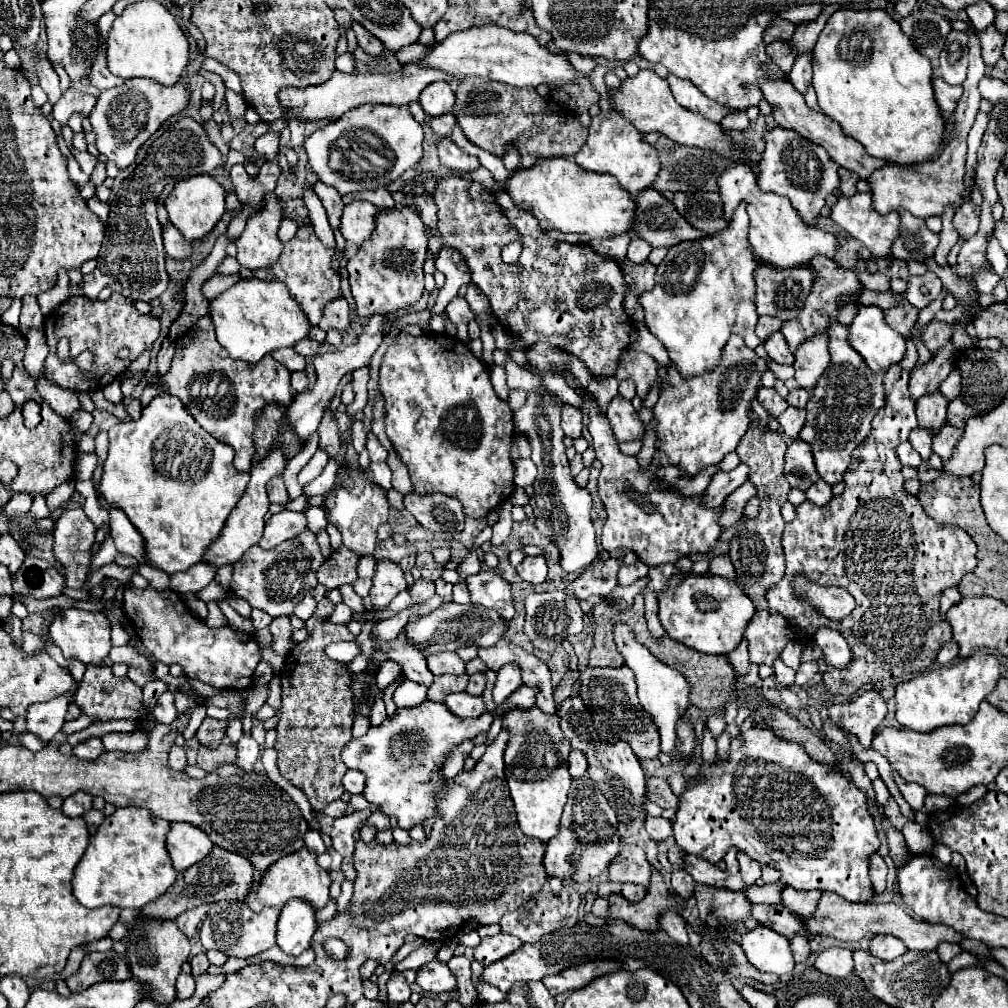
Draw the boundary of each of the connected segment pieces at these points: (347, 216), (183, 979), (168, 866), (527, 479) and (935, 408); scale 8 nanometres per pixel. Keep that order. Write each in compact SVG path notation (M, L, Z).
M361 199L345 205L339 231L349 245L359 247L359 245L363 245L363 241L369 239L369 235L375 227L373 219L375 219L377 211L379 211L379 207L373 207L373 203L361 201Z
M181 973L181 975L177 977L177 999L191 997L193 991L195 991L195 979L193 979L193 975Z
M123 807L109 815L91 837L85 855L75 867L73 895L77 901L89 909L117 905L139 911L163 895L177 879L177 871L165 849L169 829L169 821L161 821L141 807Z
M517 459L515 461L515 485L517 487L529 487L533 485L537 475L537 467L531 459Z
M937 391L931 395L923 395L917 401L917 421L921 429L931 431L937 435L941 427L945 425L945 415L947 415L947 399Z

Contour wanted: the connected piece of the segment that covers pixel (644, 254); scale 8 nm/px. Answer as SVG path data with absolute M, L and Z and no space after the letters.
M637 237L631 239L629 251L627 251L627 259L629 259L629 261L633 261L633 263L643 263L643 261L647 261L649 253L651 253L651 245L647 245L645 239L637 239Z

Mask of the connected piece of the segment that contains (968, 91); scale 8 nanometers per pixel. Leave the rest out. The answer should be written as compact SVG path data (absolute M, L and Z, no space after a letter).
M969 25L967 29L967 37L969 37L969 73L967 79L963 83L963 95L957 103L955 109L955 137L941 149L937 159L931 161L923 161L923 163L911 163L911 165L897 165L897 163L889 163L881 169L877 169L871 177L871 193L873 193L873 207L875 211L879 211L881 215L887 215L891 211L909 211L919 219L927 219L933 215L943 215L947 207L953 207L955 211L961 209L961 203L965 203L965 155L967 155L967 133L975 121L975 115L979 111L979 103L981 103L981 95L977 91L977 83L985 77L985 63L981 57L981 45L979 45L979 35L977 29L973 29Z

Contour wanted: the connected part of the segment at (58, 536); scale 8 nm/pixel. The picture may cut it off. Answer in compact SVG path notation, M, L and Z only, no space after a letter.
M67 503L61 517L55 521L53 551L65 567L65 585L81 589L87 567L91 563L91 545L95 541L95 525L85 515L81 503Z

